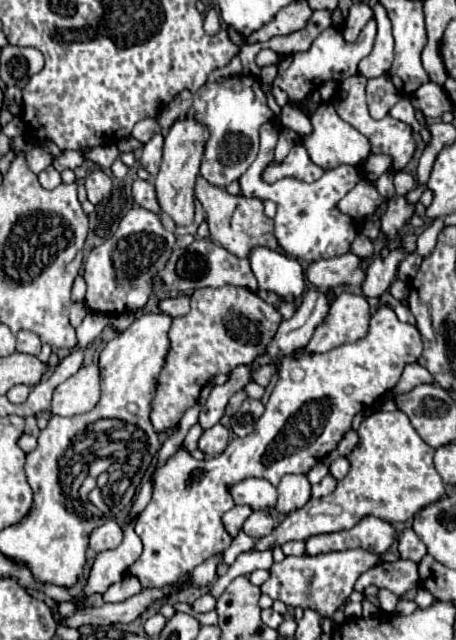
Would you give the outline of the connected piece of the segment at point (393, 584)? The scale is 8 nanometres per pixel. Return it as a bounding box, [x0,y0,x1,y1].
[354,560,420,596]

